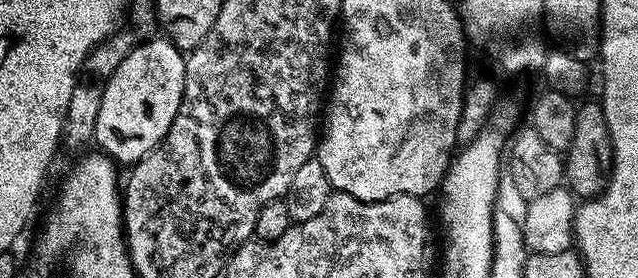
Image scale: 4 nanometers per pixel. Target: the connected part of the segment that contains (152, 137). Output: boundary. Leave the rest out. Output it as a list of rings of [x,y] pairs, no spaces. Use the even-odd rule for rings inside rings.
[[[157,40],[135,44],[124,63],[106,79],[93,144],[119,166],[132,167],[153,151],[166,138],[172,119],[176,119],[180,111],[186,82],[186,57],[171,41]]]

